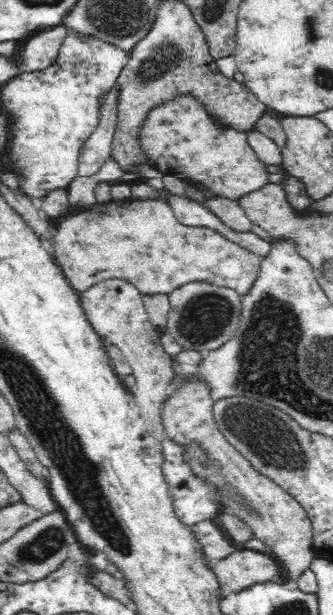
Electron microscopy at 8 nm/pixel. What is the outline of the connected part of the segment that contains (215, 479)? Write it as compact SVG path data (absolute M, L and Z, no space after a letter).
M174 359L173 369L175 382L171 387L174 392L163 402L161 408L161 421L167 436L175 443L185 445L185 461L191 465L193 473L220 488L231 499L225 511L241 518L249 525L253 535L271 548L270 555L281 566L281 580L294 584L296 578L310 568L315 557L312 524L307 511L278 484L259 474L221 434L214 421L214 402L206 382L198 380L194 374L185 376L181 364Z

